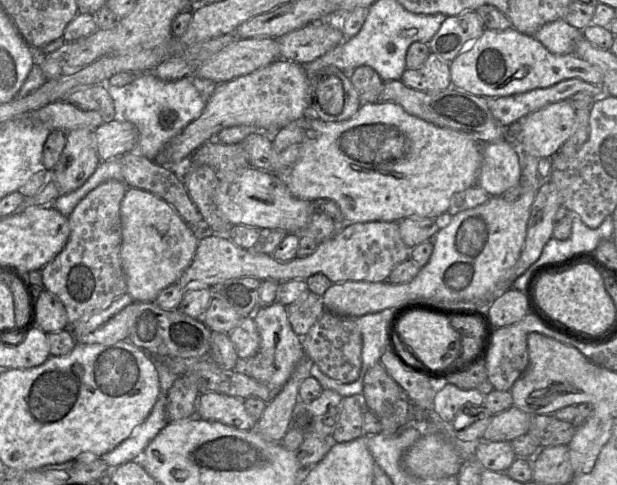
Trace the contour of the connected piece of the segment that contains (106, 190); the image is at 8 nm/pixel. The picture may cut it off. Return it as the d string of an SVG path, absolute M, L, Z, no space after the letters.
M111 179L91 190L67 216L69 237L65 246L40 270L45 290L56 295L64 305L69 328L126 293L120 262L120 203L127 188L124 182Z

